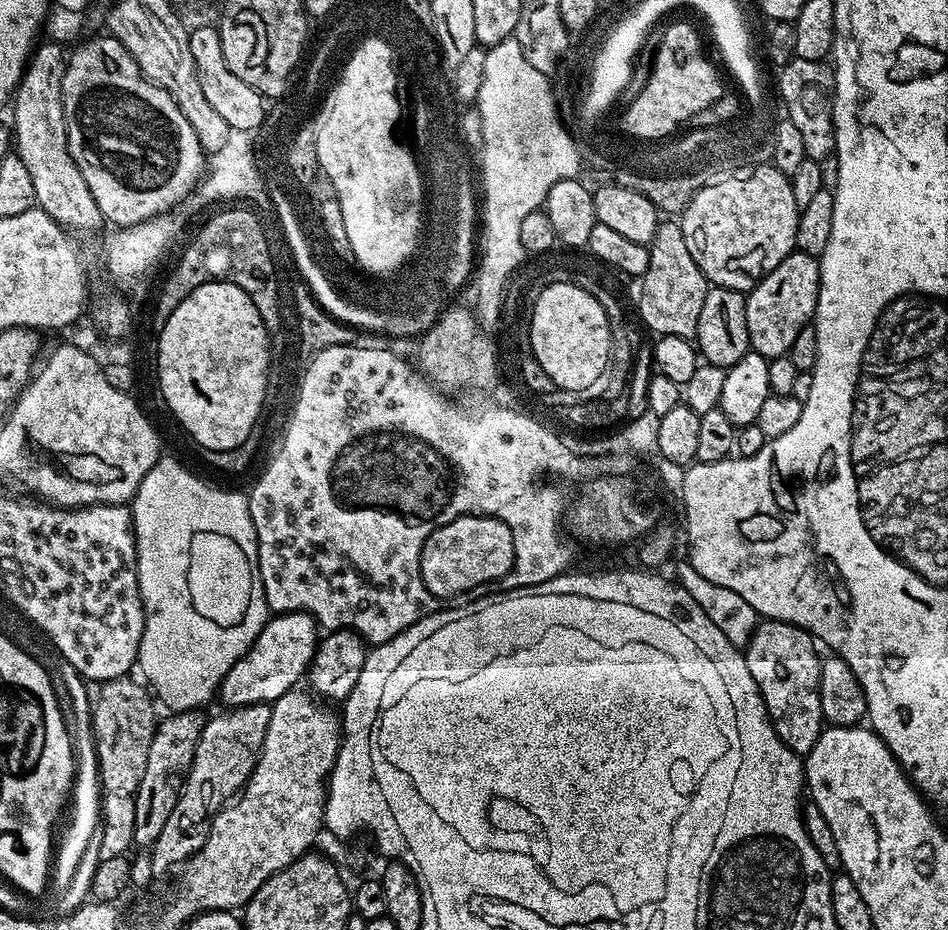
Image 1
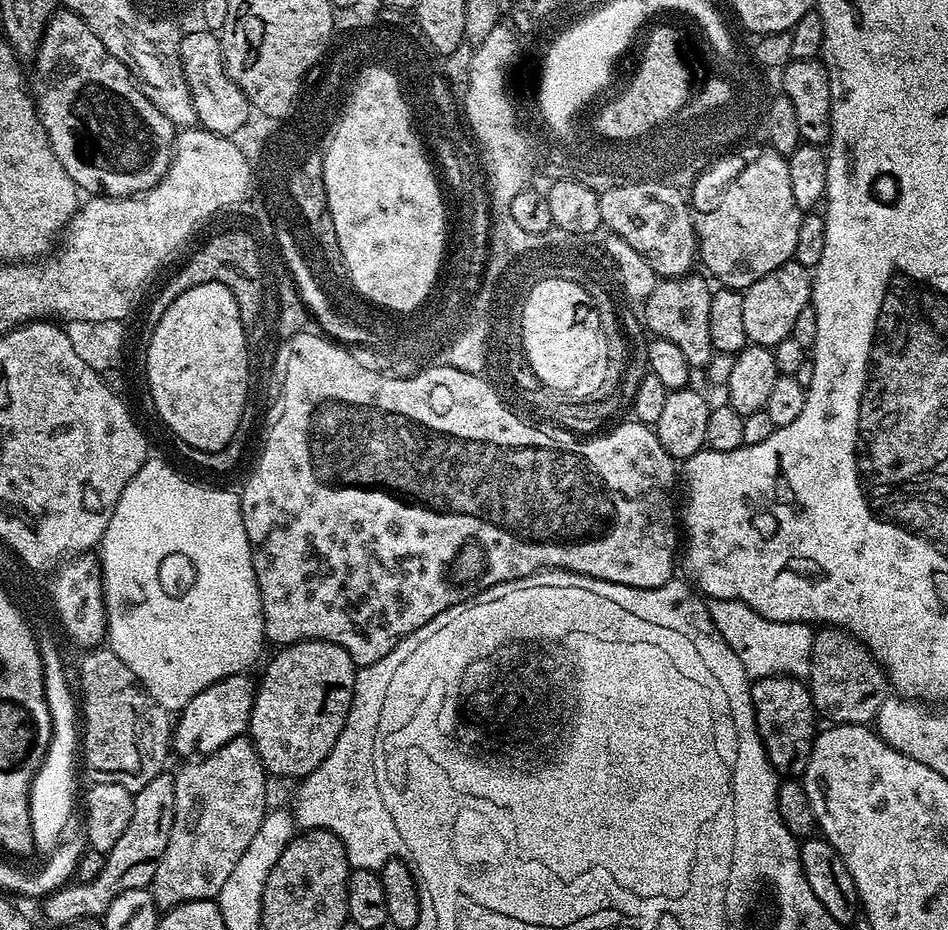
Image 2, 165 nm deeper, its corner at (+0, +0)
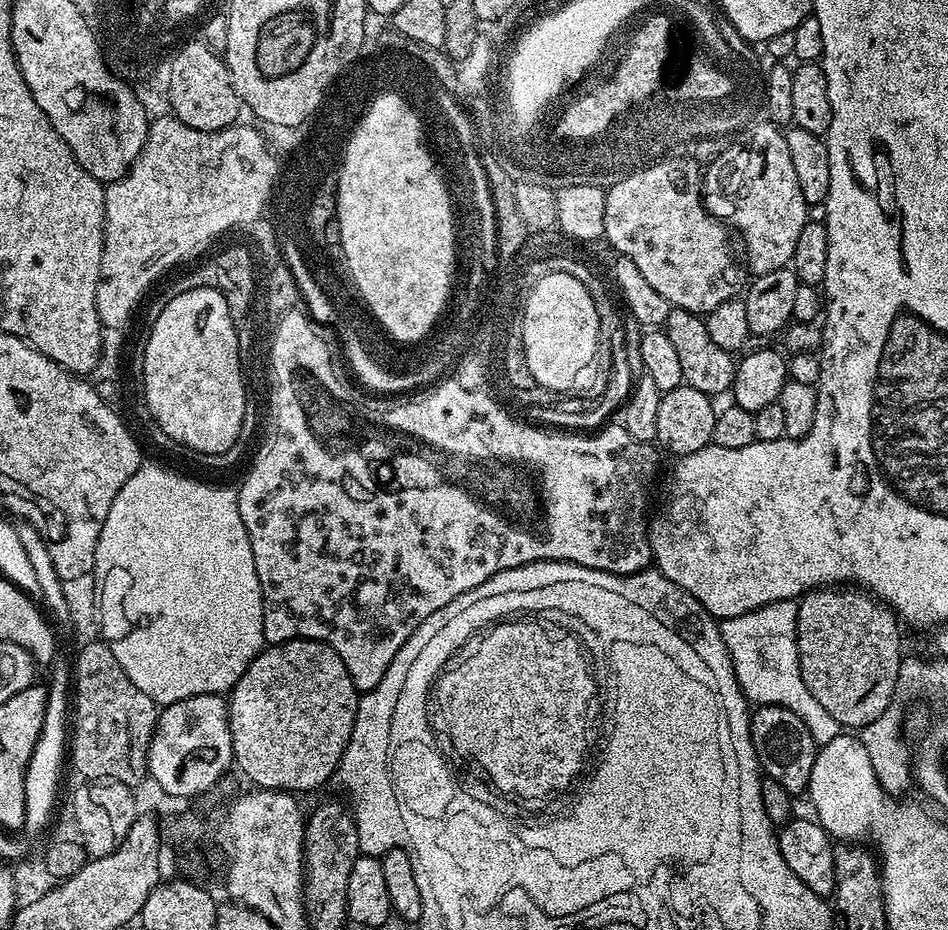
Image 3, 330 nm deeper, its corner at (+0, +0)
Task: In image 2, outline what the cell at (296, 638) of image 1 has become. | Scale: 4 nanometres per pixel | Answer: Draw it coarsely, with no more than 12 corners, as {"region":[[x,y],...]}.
{"region":[[222,678],[178,714],[171,747],[208,756],[247,733],[256,684]]}

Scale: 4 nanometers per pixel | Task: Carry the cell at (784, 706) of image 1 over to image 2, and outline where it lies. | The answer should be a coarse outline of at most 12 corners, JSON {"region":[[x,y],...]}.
{"region":[[803,679],[752,680],[756,729],[772,768],[803,777],[818,713]]}

